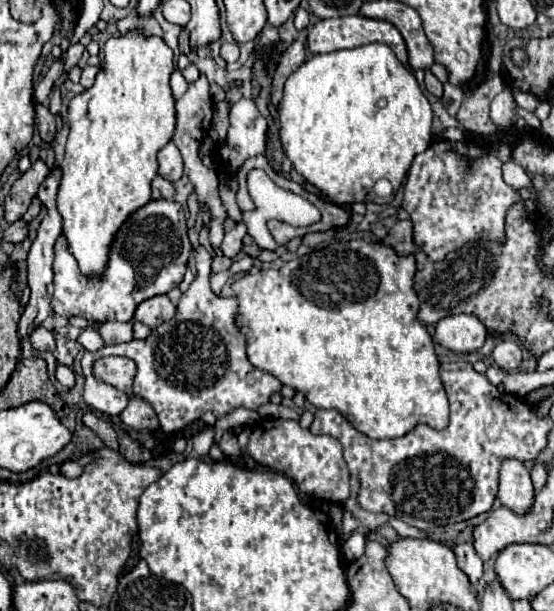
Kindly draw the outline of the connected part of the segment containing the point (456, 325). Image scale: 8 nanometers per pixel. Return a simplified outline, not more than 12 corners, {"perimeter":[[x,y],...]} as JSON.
{"perimeter":[[468,314],[436,324],[436,342],[454,352],[484,346],[486,326]]}

